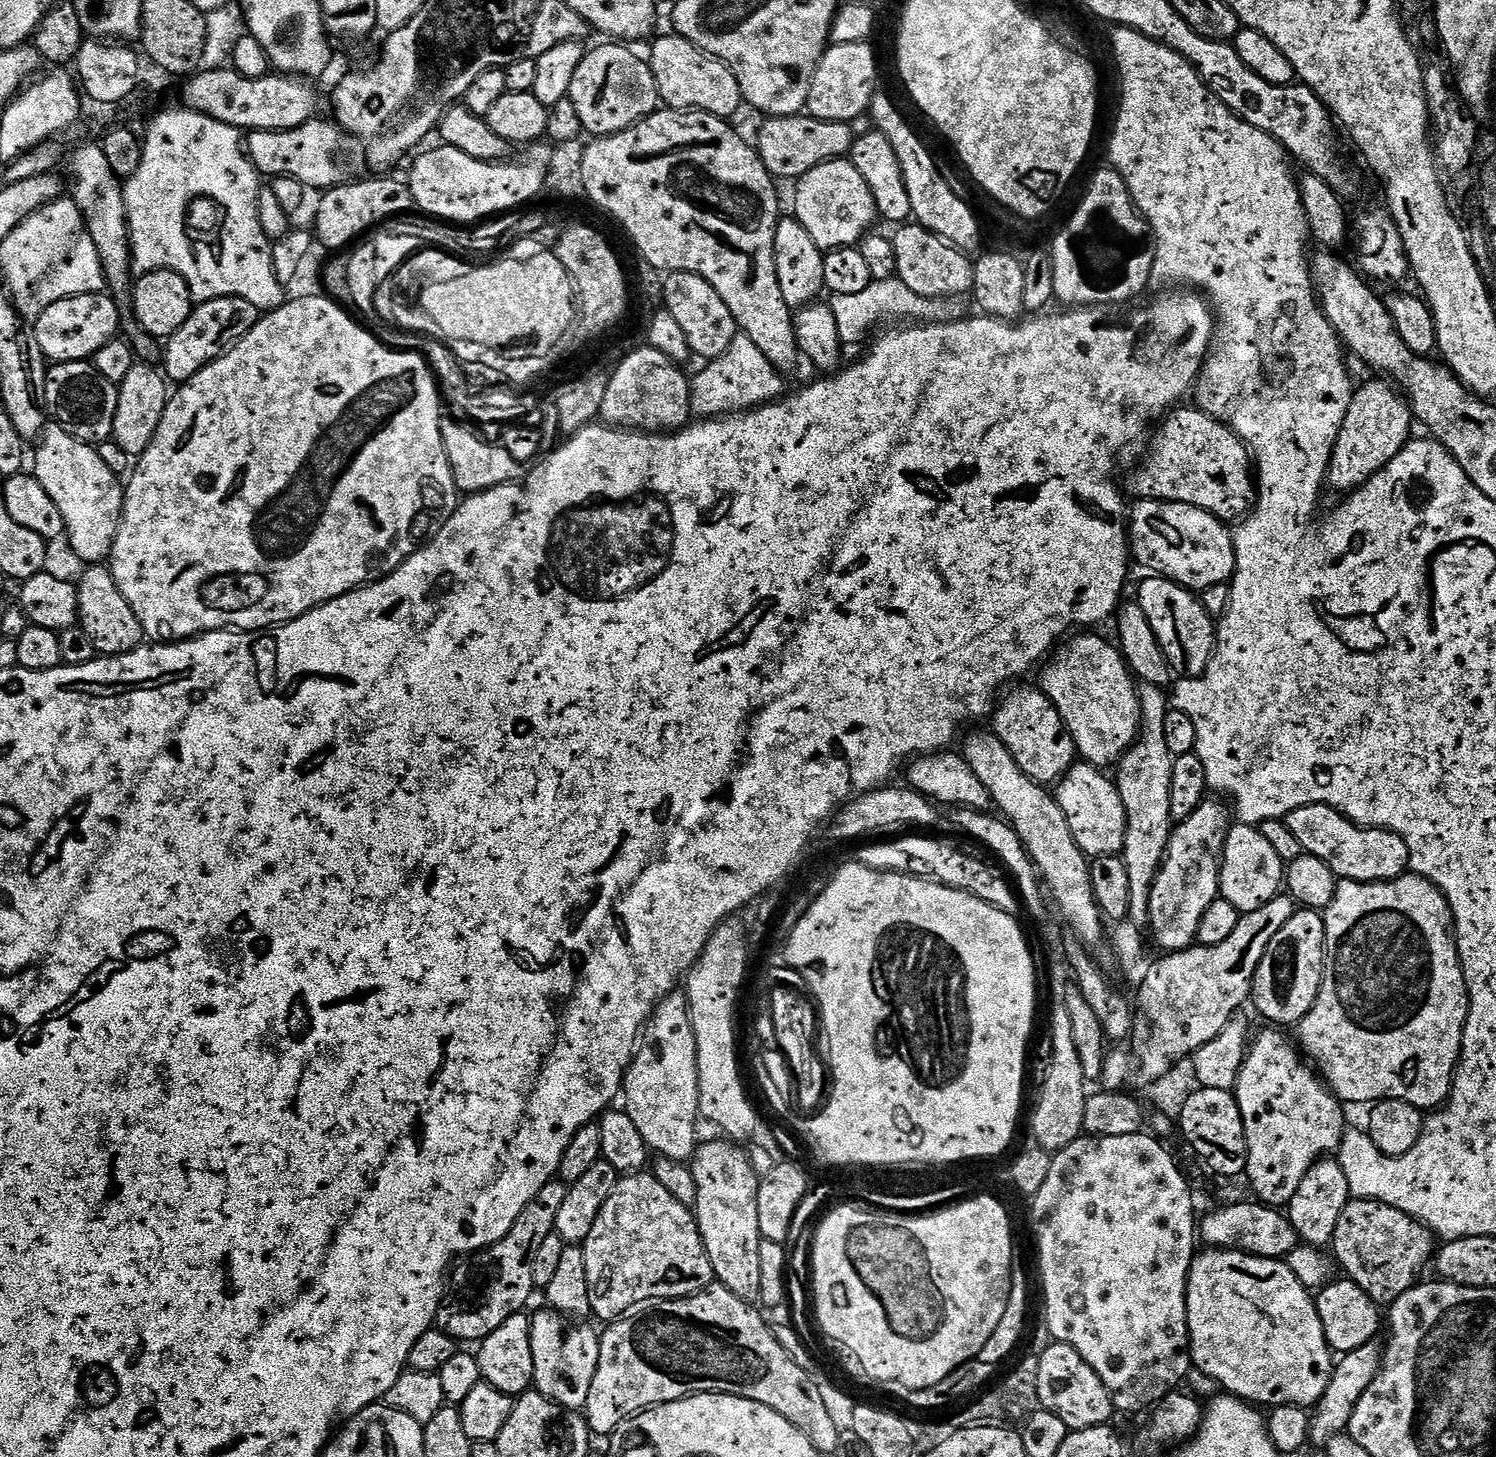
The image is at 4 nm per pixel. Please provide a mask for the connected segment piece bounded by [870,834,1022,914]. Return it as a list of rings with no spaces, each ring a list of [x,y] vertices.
[[[904,834],[892,838],[889,844],[880,844],[872,852],[871,863],[879,872],[901,872],[907,876],[921,876],[924,880],[933,880],[947,888],[957,888],[963,892],[982,898],[982,902],[993,904],[998,910],[1013,914],[1021,911],[1022,904],[1018,892],[1007,884],[996,872],[991,872],[980,860],[967,856],[960,848],[947,844],[944,840],[931,840],[928,834]]]

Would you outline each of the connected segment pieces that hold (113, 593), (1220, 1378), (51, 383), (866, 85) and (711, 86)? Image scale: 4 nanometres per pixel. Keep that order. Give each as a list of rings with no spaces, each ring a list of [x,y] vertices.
[[[96,562],[81,574],[76,584],[78,594],[78,626],[86,630],[90,642],[94,642],[100,656],[121,656],[141,647],[145,643],[144,627],[138,622],[134,610],[130,610],[130,602],[122,598],[118,586],[112,577],[111,567]]]
[[[1213,1248],[1193,1255],[1186,1286],[1188,1351],[1191,1367],[1202,1370],[1227,1395],[1253,1406],[1295,1406],[1305,1410],[1319,1405],[1332,1377],[1334,1353],[1329,1348],[1315,1299],[1283,1259],[1271,1260],[1235,1248]]]
[[[62,360],[53,363],[44,374],[44,407],[47,415],[57,424],[69,432],[74,438],[83,440],[84,443],[99,446],[112,440],[112,427],[114,426],[114,414],[118,410],[117,385],[110,381],[96,369],[95,363],[86,360]]]
[[[867,42],[840,43],[825,49],[812,75],[805,111],[820,121],[855,123],[871,109],[876,95],[878,70],[872,44]]]
[[[659,36],[651,41],[653,44],[650,67],[656,79],[656,89],[660,92],[661,101],[672,110],[709,112],[725,118],[734,114],[742,102],[742,97],[731,70],[721,60],[716,60],[710,53],[694,46],[684,36]]]

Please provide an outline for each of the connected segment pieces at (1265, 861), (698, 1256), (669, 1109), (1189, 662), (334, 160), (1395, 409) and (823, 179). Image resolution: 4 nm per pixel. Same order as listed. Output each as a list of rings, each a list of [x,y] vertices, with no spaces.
[[[1233,823],[1224,838],[1224,855],[1220,862],[1220,896],[1241,914],[1266,906],[1276,896],[1281,895],[1286,880],[1286,863],[1266,838],[1259,827],[1251,824]]]
[[[624,1174],[619,1177],[594,1228],[582,1245],[586,1254],[586,1282],[590,1294],[592,1316],[611,1322],[631,1313],[637,1306],[650,1300],[677,1300],[693,1296],[714,1282],[710,1258],[704,1249],[693,1213],[676,1199],[651,1174]]]
[[[669,994],[665,996],[664,999],[656,1005],[656,1011],[648,1017],[648,1022],[642,1029],[642,1039],[639,1041],[635,1056],[632,1057],[632,1065],[628,1068],[628,1072],[624,1076],[622,1100],[628,1103],[628,1105],[626,1105],[626,1111],[630,1119],[634,1122],[634,1126],[638,1126],[638,1134],[642,1134],[642,1138],[648,1143],[649,1149],[651,1149],[657,1157],[665,1160],[688,1162],[696,1155],[696,1149],[698,1147],[698,1139],[696,1140],[696,1120],[698,1121],[698,1117],[700,1116],[698,1070],[696,1069],[696,1038],[691,1026],[690,1014],[688,1013],[688,999],[684,994]]]
[[[1155,574],[1145,575],[1135,599],[1140,605],[1158,646],[1168,659],[1168,667],[1180,678],[1195,678],[1204,673],[1216,648],[1216,624],[1204,608],[1204,601],[1191,588]]]
[[[310,119],[300,127],[288,128],[286,131],[251,131],[246,138],[246,150],[256,171],[266,178],[289,176],[307,189],[324,192],[345,183],[347,176],[344,166],[348,157],[350,175],[363,177],[368,167],[360,142],[333,121],[320,119]]]
[[[1376,379],[1380,380],[1368,380],[1353,391],[1346,418],[1334,442],[1326,484],[1336,492],[1348,494],[1366,484],[1404,449],[1413,435],[1414,417],[1407,399],[1387,379]]]
[[[851,159],[831,160],[814,166],[814,170],[810,170],[795,181],[794,188],[796,188],[794,218],[822,250],[859,245],[869,231],[867,228],[878,220],[876,203],[872,201],[870,190]]]

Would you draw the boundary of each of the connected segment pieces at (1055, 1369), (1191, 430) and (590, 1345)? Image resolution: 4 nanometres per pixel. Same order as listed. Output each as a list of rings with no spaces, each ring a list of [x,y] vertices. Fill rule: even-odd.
[[[1059,1342],[1049,1343],[1049,1348],[1040,1356],[1040,1365],[1036,1368],[1036,1396],[1040,1399],[1039,1407],[1046,1412],[1058,1414],[1062,1422],[1066,1422],[1069,1430],[1078,1428],[1096,1428],[1100,1424],[1108,1424],[1111,1416],[1114,1416],[1112,1399],[1098,1374],[1084,1361],[1082,1354],[1074,1350],[1072,1344],[1062,1344]]]
[[[1184,407],[1169,411],[1159,425],[1161,428],[1151,433],[1148,457],[1132,476],[1133,497],[1189,504],[1220,517],[1221,521],[1239,521],[1256,503],[1254,461],[1248,447],[1199,407]]]
[[[543,1311],[530,1316],[530,1350],[534,1350],[532,1383],[535,1391],[565,1410],[582,1410],[586,1406],[586,1398],[590,1398],[590,1386],[594,1386],[594,1374],[598,1370],[600,1336],[592,1328],[572,1328],[564,1333],[565,1317],[559,1312]]]

